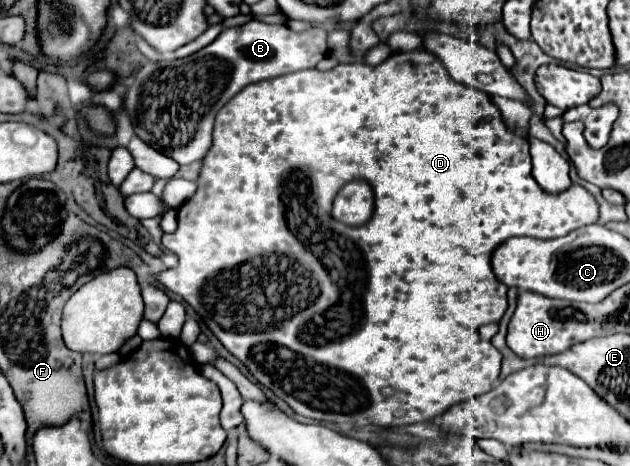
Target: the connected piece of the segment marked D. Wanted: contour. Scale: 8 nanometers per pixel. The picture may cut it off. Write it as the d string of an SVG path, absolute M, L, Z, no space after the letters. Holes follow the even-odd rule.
M417 48L411 52L395 52L379 66L337 64L327 72L313 68L285 74L281 78L249 84L233 96L215 118L213 144L203 158L197 192L177 210L179 228L173 234L163 234L163 246L179 256L179 266L175 270L161 272L159 282L171 292L183 296L183 300L193 306L221 344L235 358L239 358L265 388L285 400L293 412L319 422L349 422L355 426L373 424L383 428L405 426L435 418L459 402L489 392L491 384L499 376L501 354L491 342L479 340L477 332L483 324L499 322L507 308L507 286L501 284L491 272L491 252L511 236L531 236L543 240L559 238L575 228L597 222L597 216L597 202L581 186L573 184L561 194L543 192L531 176L529 142L513 134L501 122L501 112L493 104L491 96L455 82L435 54L425 48ZM351 180L365 180L375 194L373 218L363 226L347 226L331 216L333 198L339 188ZM293 258L301 266L293 266ZM383 386L395 386L397 396L385 398L379 392Z

